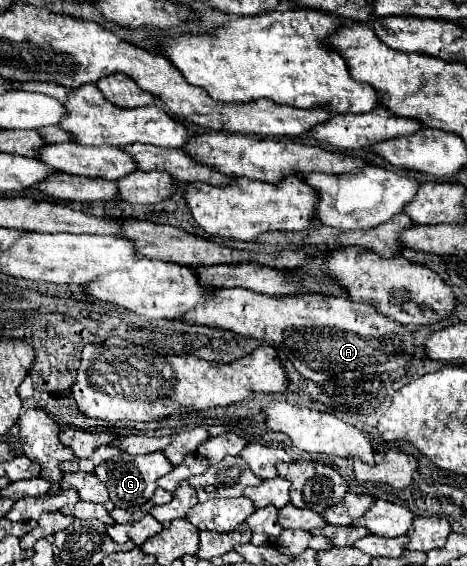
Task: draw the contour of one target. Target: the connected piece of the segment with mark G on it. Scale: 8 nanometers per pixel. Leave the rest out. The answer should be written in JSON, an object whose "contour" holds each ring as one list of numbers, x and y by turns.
{"contour":[[156,451,156,453,148,453,148,455,128,455,128,453,122,453,118,457,112,457,112,461,106,461,104,465,98,465,94,469,94,475,106,485,108,493,110,493,110,499,116,507,122,507,122,509,130,509,130,507,138,507,142,503,146,503,154,491,156,491,156,479,166,475,168,471,172,469,170,461,164,457,162,451]]}

